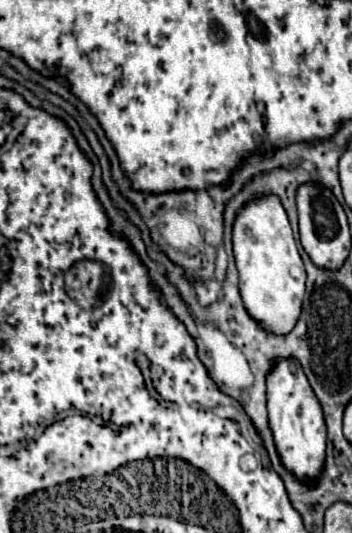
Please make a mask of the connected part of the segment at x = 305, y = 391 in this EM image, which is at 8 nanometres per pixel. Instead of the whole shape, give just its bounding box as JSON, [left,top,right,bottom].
[267,360,327,482]

